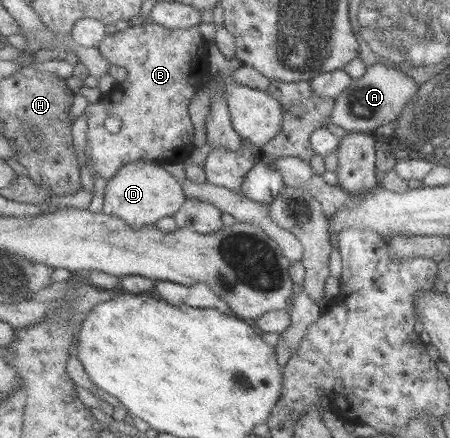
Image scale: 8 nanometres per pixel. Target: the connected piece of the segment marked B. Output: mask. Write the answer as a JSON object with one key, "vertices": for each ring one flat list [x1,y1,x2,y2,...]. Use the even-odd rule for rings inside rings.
{"vertices":[[141,23,128,27,124,31,116,31,104,35,103,41,96,45,98,54,102,55,108,64,123,68,127,74,122,82,116,82,116,95,108,91,104,99,95,103,87,103,83,114,88,129,86,130,86,145,90,148,89,158,93,174,109,180,124,164,138,160,174,164,184,162,193,151,194,127,188,116,188,103,208,78,206,41,198,31,198,27,188,29,169,29,154,23],[114,117,120,121,117,133,109,133,104,128,104,120]]}

